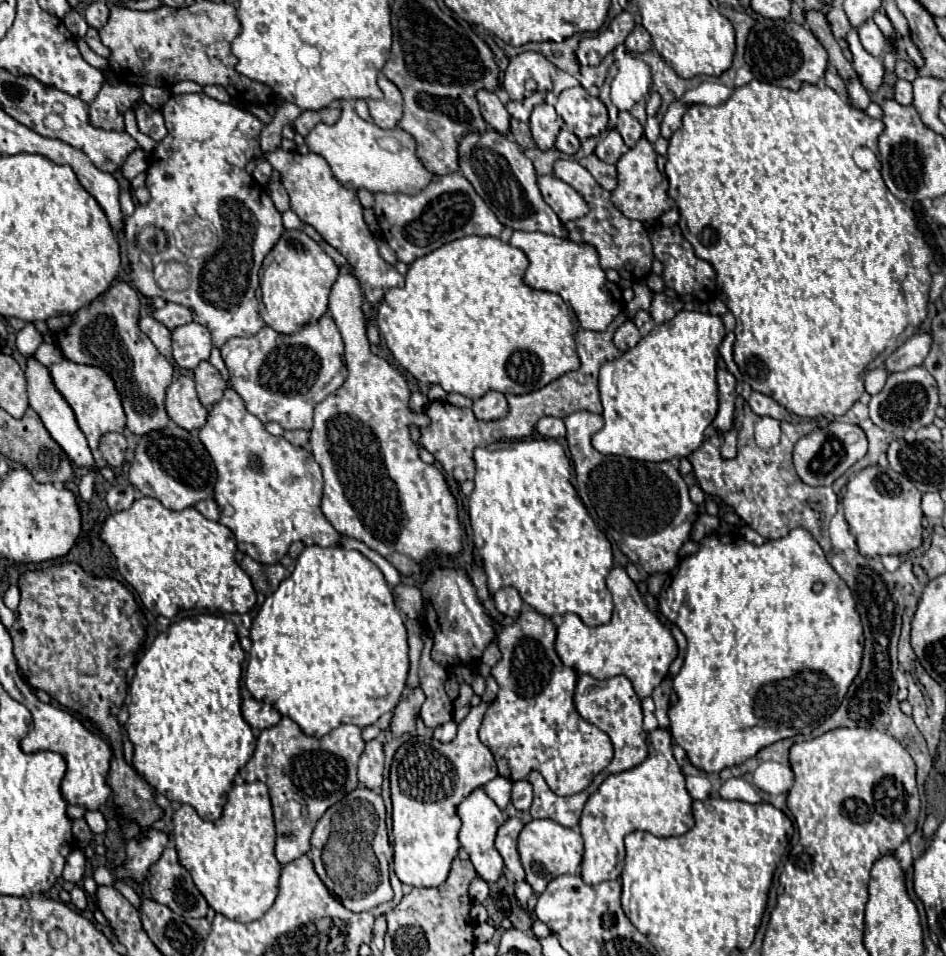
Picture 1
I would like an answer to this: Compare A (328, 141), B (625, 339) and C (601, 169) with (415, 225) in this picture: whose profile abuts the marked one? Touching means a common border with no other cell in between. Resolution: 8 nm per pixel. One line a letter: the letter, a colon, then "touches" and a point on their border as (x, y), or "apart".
A: touches (405, 192)
B: apart
C: apart

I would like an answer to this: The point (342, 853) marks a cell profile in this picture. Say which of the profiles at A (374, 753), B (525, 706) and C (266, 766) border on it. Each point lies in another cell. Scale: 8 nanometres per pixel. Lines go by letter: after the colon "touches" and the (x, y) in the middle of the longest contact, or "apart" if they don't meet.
A: touches (369, 788)
B: apart
C: touches (324, 813)

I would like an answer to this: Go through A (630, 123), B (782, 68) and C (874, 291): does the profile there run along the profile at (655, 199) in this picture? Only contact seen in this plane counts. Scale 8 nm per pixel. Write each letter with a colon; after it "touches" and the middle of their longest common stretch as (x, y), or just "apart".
A: touches (636, 141)
B: apart
C: touches (667, 190)

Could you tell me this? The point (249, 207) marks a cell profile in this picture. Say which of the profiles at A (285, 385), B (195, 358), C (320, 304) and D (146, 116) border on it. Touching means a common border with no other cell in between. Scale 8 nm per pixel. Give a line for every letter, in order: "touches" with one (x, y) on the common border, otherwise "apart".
A: touches (241, 336)
B: touches (208, 330)
C: touches (259, 280)
D: touches (165, 125)

